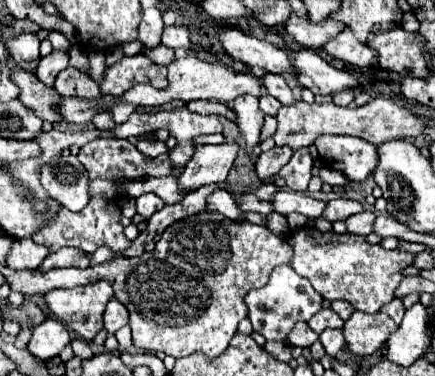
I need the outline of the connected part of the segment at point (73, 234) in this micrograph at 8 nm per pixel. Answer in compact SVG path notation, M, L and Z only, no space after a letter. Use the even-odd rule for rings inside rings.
M94 179L90 181L90 203L86 209L72 213L64 207L60 207L58 217L50 223L46 223L32 239L50 251L58 251L60 247L76 247L84 253L94 253L98 247L110 247L114 253L124 253L128 245L132 245L130 239L124 235L124 227L120 225L120 209L124 203L124 195L120 193L120 183L122 181L108 181L108 179Z

